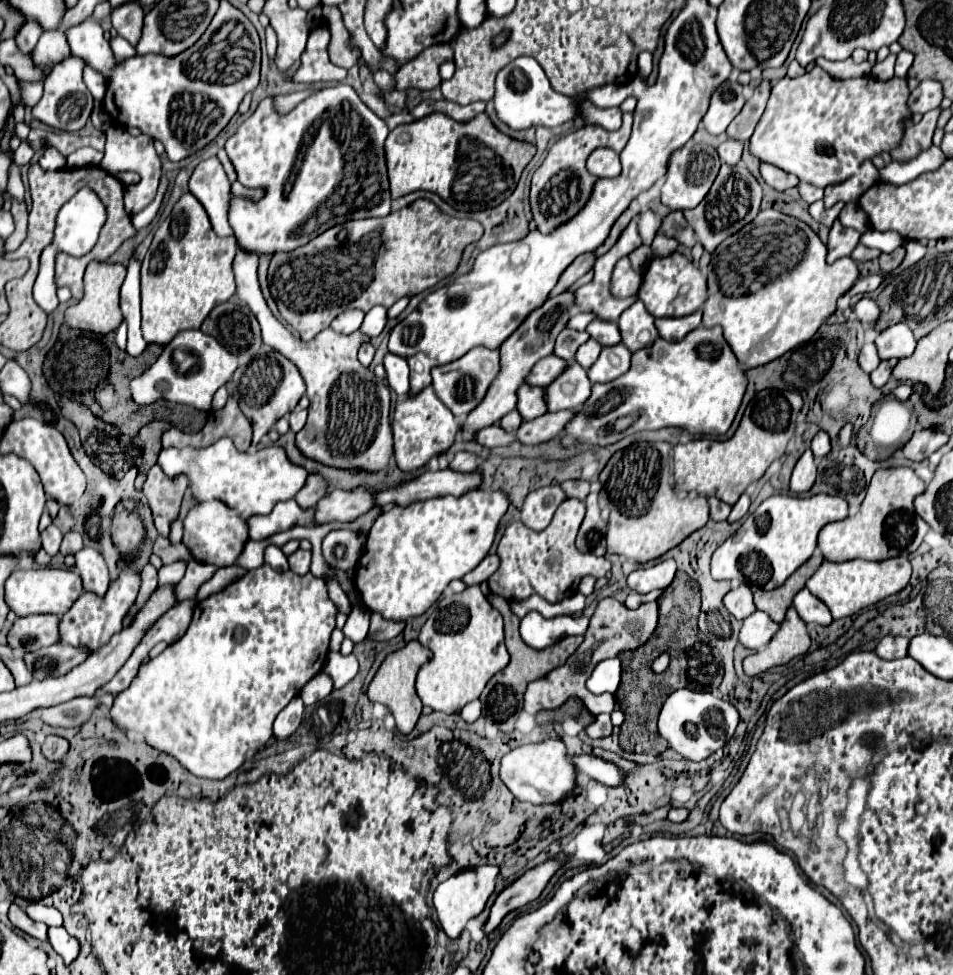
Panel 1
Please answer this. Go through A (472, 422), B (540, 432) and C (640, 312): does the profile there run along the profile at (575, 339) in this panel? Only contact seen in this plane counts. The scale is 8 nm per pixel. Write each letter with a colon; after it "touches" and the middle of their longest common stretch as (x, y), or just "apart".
A: touches (556, 338)
B: apart
C: apart

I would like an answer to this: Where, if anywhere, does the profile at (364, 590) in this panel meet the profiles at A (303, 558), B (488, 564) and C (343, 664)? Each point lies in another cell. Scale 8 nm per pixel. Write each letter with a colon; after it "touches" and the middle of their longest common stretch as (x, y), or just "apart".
A: apart
B: touches (475, 566)
C: apart

